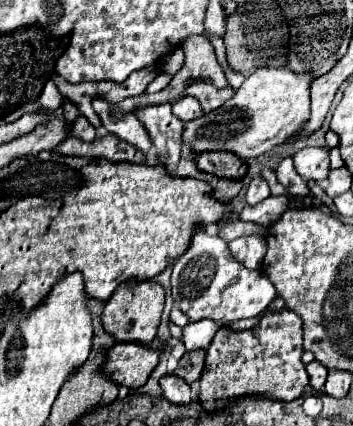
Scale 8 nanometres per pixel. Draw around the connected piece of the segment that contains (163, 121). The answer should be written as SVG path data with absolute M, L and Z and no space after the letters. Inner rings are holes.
M171 104L141 108L137 110L137 118L149 132L161 164L167 168L169 174L173 174L173 168L177 166L181 152L183 122L177 116L173 116Z

